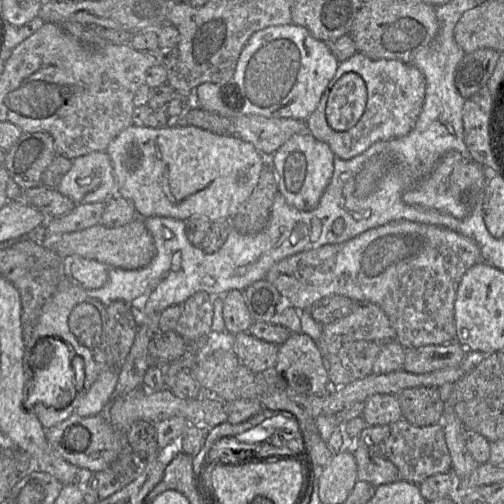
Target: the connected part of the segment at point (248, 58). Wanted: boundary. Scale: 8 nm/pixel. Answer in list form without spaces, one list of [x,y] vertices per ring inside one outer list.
[[[295,24],[270,26],[255,32],[245,44],[235,68],[233,83],[220,87],[204,83],[194,90],[194,107],[219,116],[263,116],[306,121],[316,110],[340,62],[329,44]]]

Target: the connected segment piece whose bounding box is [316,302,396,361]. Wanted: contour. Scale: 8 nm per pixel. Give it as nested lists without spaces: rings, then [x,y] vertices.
[[[360,302],[347,316],[323,325],[316,341],[323,357],[334,355],[344,344],[357,340],[379,344],[396,340],[396,331],[385,312],[371,302]]]

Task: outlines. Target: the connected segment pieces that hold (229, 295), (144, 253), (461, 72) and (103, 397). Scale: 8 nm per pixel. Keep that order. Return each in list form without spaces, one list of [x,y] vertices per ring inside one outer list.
[[[231,290],[221,297],[227,334],[235,335],[240,332],[248,332],[253,319],[246,305],[243,291]]]
[[[137,218],[131,223],[117,228],[108,228],[98,224],[80,231],[48,235],[41,243],[63,259],[71,256],[80,256],[96,260],[108,267],[126,270],[140,269],[147,266],[156,255],[154,240],[145,226],[144,219]]]
[[[490,48],[465,54],[455,74],[455,85],[464,99],[485,87],[492,76],[501,53]]]
[[[105,369],[90,387],[85,397],[76,408],[76,414],[81,417],[90,417],[100,414],[105,406],[113,399],[119,369]]]

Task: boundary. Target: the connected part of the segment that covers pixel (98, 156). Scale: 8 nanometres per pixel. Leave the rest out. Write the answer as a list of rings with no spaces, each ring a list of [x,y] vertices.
[[[106,151],[93,152],[72,160],[70,170],[53,189],[76,205],[105,203],[116,196],[116,182],[109,155]]]

